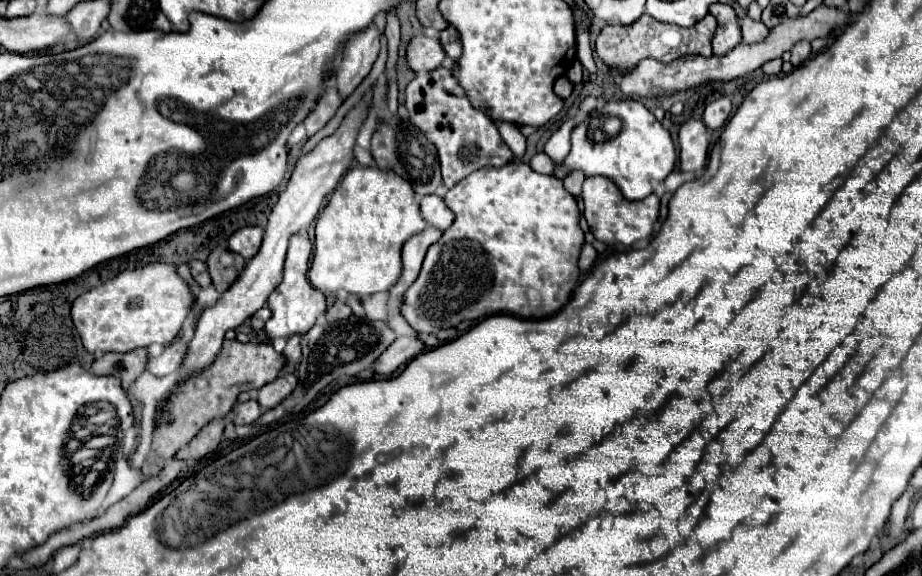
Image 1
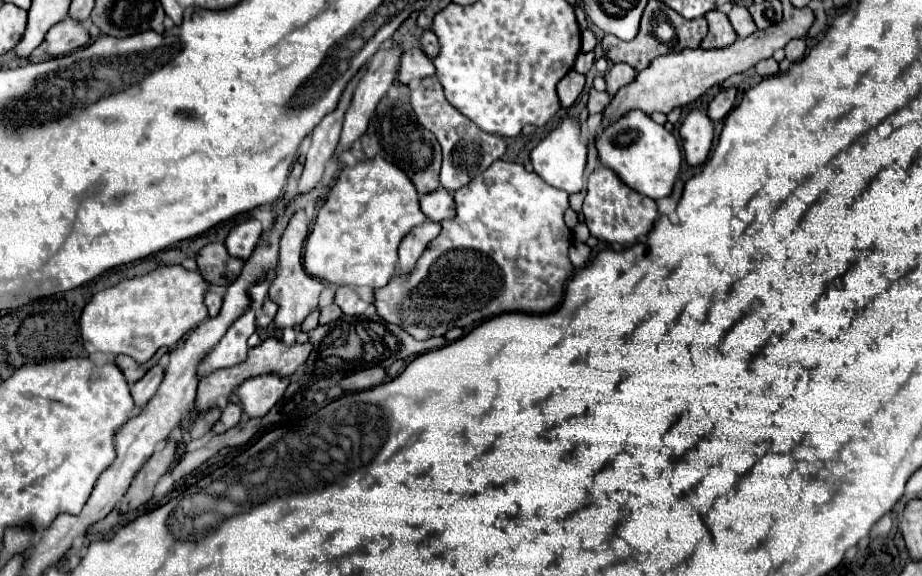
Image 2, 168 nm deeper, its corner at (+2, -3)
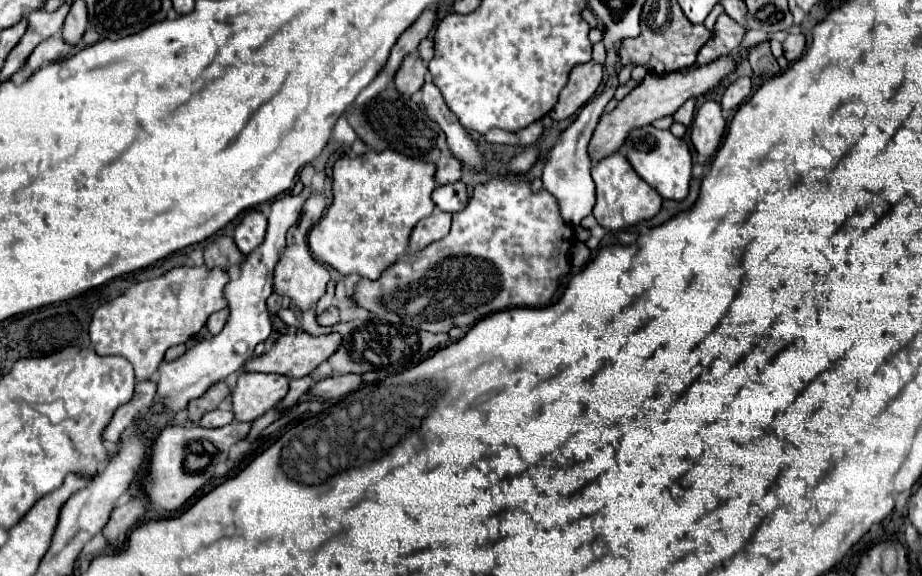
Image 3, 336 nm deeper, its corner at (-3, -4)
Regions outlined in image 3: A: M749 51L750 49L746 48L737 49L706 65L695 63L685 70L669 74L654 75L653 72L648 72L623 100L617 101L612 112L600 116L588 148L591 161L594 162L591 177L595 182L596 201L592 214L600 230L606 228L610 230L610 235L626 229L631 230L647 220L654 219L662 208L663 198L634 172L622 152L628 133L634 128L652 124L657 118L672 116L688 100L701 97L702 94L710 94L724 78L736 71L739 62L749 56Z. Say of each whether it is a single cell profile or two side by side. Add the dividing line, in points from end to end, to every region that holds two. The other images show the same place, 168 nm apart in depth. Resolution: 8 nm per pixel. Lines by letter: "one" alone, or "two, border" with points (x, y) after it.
A: two, border (621, 151), (615, 151), (594, 162)

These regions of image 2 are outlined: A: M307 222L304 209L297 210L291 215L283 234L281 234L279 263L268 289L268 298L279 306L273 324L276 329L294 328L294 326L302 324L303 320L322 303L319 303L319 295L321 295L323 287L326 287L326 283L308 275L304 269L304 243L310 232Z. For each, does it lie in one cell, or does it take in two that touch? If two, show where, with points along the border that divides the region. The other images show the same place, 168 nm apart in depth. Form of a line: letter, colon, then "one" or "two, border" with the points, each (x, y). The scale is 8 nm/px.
A: one

